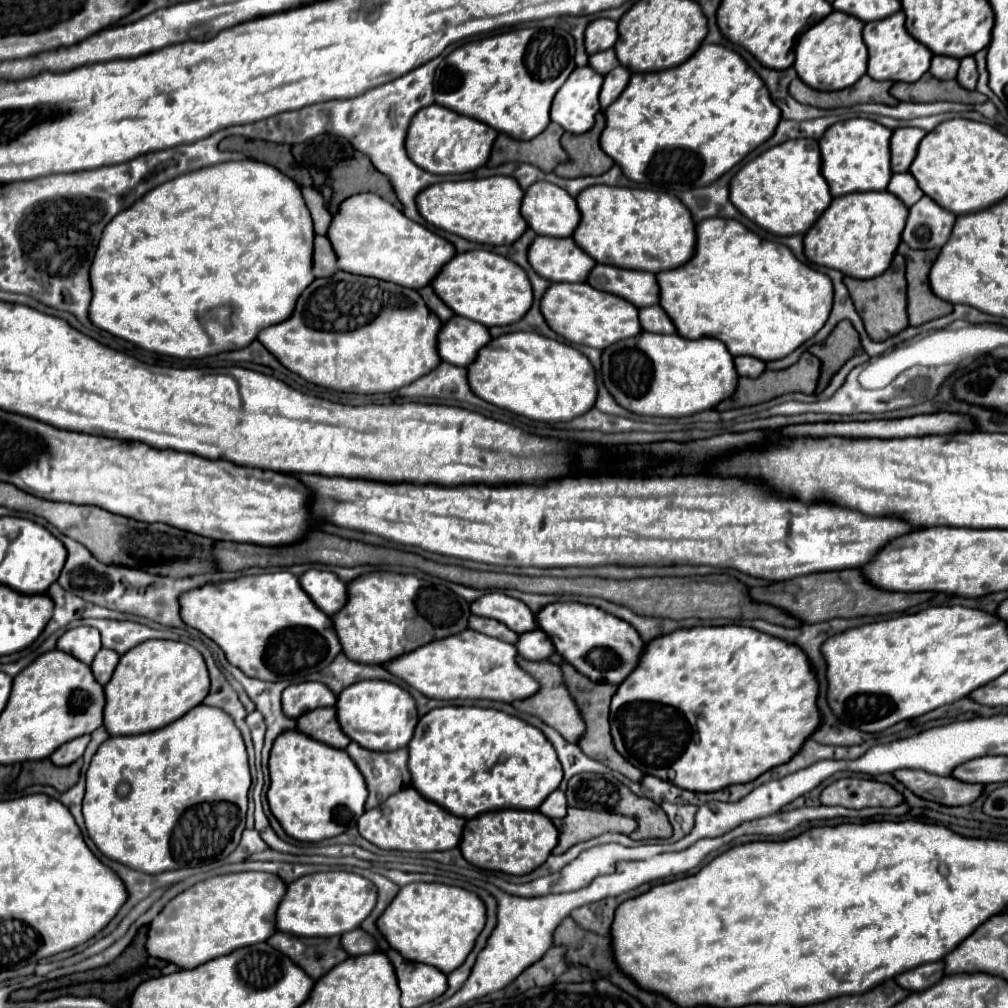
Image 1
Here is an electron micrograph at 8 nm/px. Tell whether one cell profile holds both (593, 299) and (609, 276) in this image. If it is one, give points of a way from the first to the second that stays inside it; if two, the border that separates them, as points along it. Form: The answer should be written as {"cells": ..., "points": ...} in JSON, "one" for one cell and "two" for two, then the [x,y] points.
{"cells":"two","points":[[586,282],[592,288],[620,296],[620,298],[627,300],[630,304],[634,304],[639,309]]}

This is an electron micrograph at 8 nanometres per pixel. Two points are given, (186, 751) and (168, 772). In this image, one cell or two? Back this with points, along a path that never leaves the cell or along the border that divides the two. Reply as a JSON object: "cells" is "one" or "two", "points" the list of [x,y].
{"cells":"one","points":[[172,755]]}

